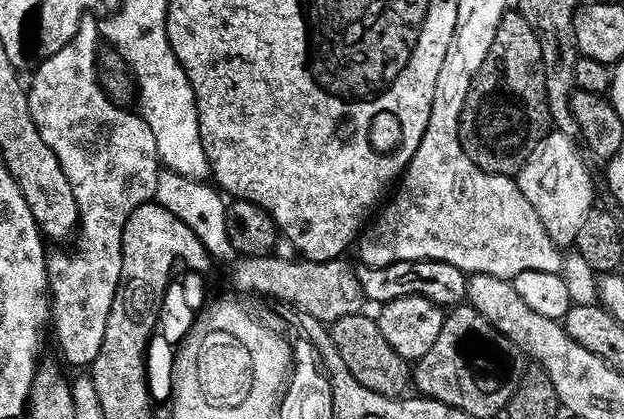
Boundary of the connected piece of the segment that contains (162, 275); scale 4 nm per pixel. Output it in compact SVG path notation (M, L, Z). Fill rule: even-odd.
M155 201L137 209L125 227L123 235L123 273L118 285L117 297L123 301L160 301L174 281L189 273L208 272L213 258L199 237L171 213Z

